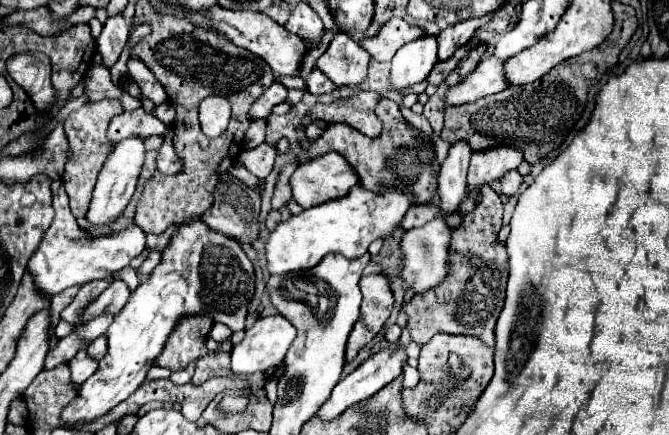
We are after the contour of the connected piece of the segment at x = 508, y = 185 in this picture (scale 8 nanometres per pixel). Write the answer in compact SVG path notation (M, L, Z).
M507 171L501 177L501 191L503 191L503 195L507 195L507 197L515 195L517 189L519 189L519 185L521 185L521 181L523 181L523 177L517 171Z

